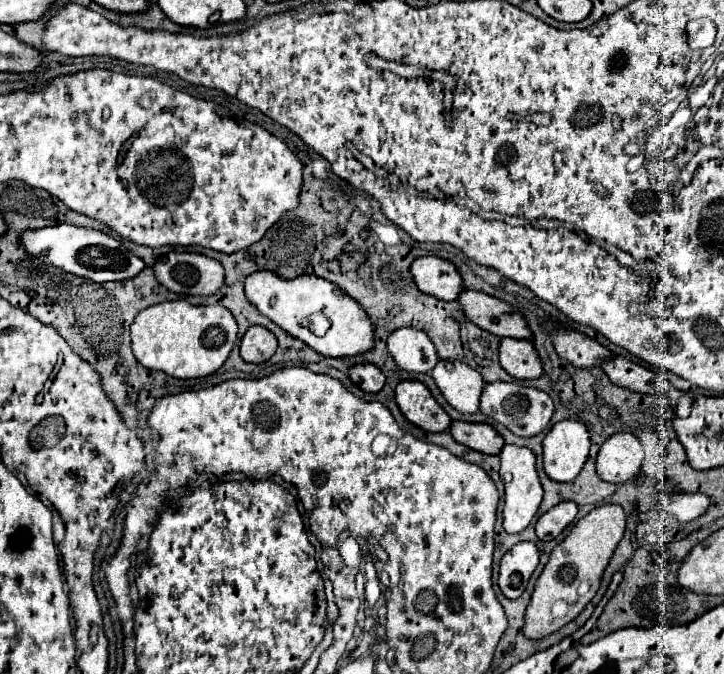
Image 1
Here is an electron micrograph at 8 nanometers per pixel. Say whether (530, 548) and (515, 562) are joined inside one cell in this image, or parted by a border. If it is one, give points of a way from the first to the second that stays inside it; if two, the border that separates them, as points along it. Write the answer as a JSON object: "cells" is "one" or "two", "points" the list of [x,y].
{"cells":"one","points":[[522,554]]}

